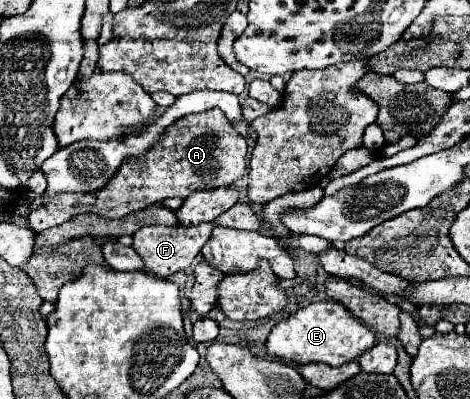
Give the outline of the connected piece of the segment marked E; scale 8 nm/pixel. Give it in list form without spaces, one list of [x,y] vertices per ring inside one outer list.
[[[320,301],[296,311],[288,319],[274,325],[266,341],[266,353],[282,361],[294,361],[298,365],[326,363],[330,367],[340,367],[348,361],[358,359],[364,351],[374,347],[374,343],[374,333],[360,321],[356,321],[350,311],[342,307],[342,303]]]

